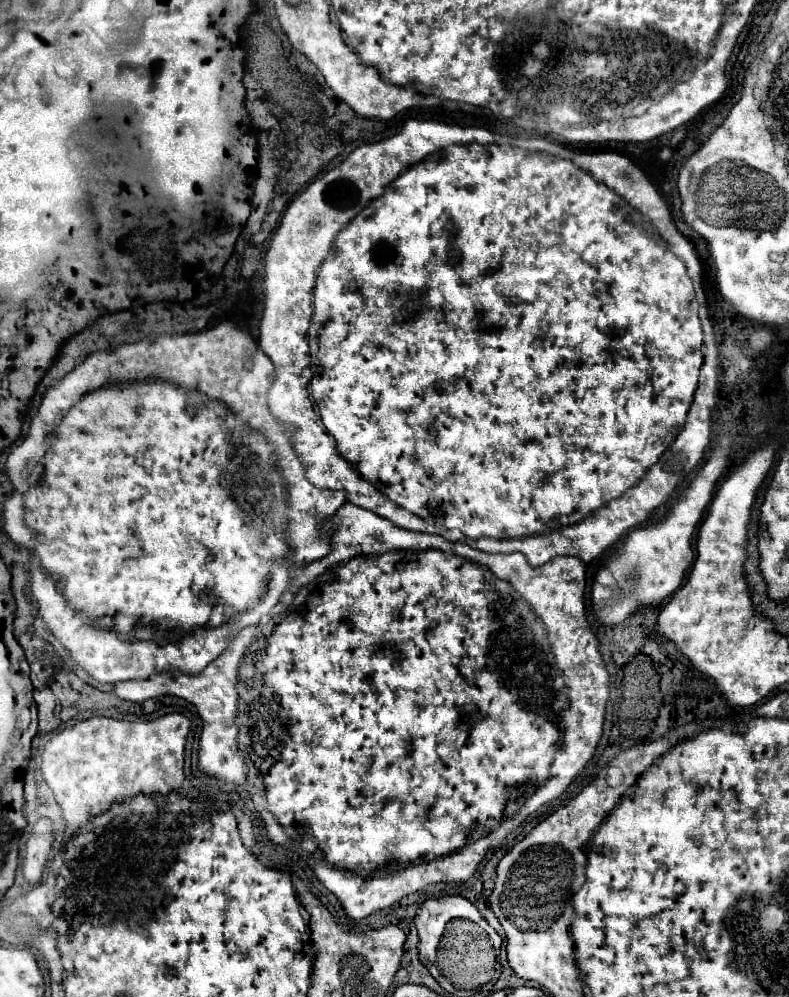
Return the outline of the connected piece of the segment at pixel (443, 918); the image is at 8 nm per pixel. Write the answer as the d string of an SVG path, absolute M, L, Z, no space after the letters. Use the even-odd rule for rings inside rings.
M442 896L442 898L428 898L426 902L420 904L414 924L420 936L420 962L428 968L428 972L434 978L440 978L440 970L436 970L436 946L440 946L440 938L444 938L444 930L448 926L448 922L456 920L456 918L468 918L468 922L476 922L476 926L484 926L484 930L488 930L488 938L492 938L492 946L496 946L496 950L502 948L502 938L488 926L488 922L482 918L482 914L478 912L478 908L474 904L470 904L466 898L462 896Z

